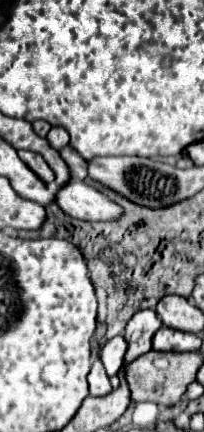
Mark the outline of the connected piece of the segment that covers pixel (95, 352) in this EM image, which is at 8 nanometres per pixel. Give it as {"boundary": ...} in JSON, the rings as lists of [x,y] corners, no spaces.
{"boundary":[[[98,316],[98,328],[94,334],[94,342],[92,342],[92,370],[88,374],[88,384],[90,384],[90,396],[104,396],[108,392],[112,392],[108,374],[102,366],[100,360],[100,348],[102,348],[102,340],[106,334],[106,324],[104,324],[104,316]]]}

